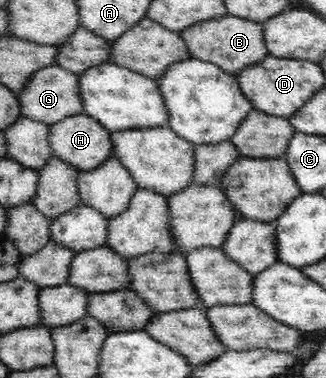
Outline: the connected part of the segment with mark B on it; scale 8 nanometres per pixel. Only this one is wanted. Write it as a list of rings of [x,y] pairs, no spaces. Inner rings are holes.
[[[222,16],[219,18],[199,21],[179,31],[180,37],[186,42],[192,58],[209,62],[231,75],[242,73],[248,65],[270,57],[266,44],[263,43],[263,23],[255,22],[236,16]]]

